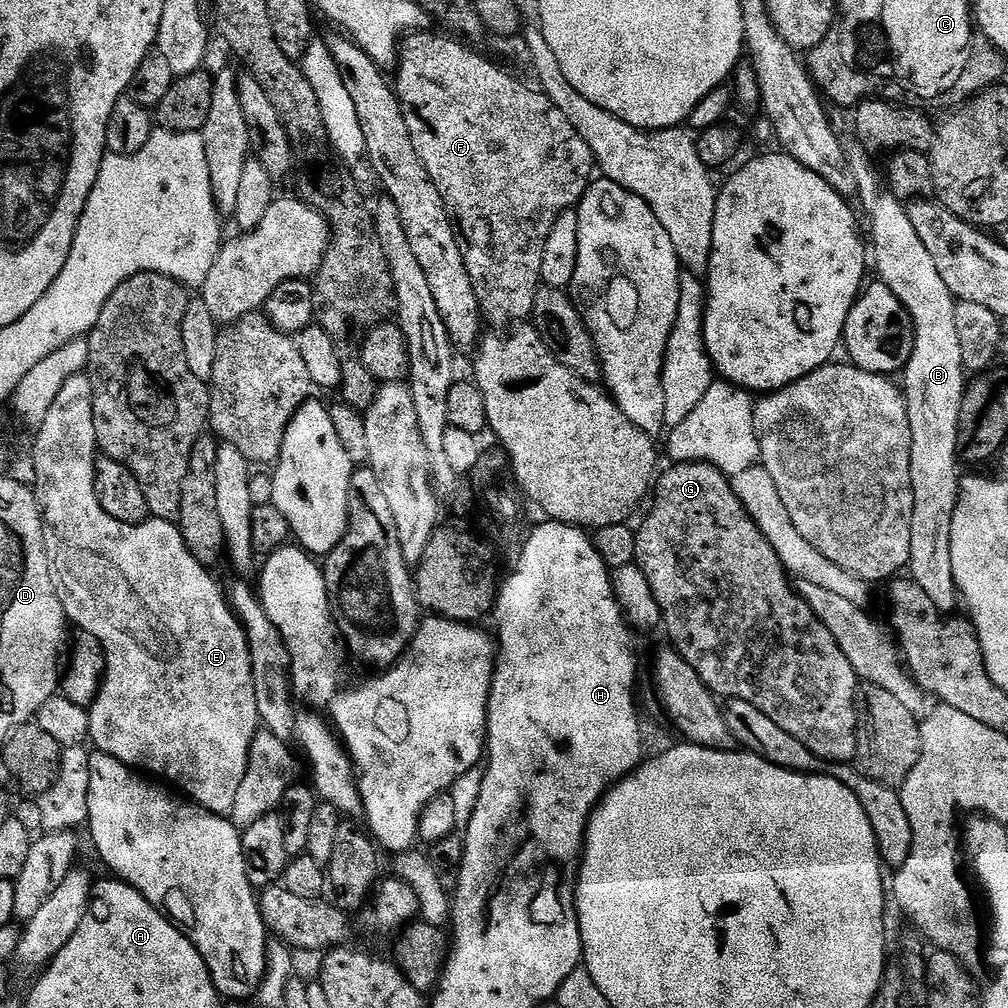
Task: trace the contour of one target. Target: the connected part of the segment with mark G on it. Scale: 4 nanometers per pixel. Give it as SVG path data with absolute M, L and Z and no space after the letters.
M673 463L671 467L672 469L664 477L662 477L663 475L659 477L654 488L656 501L653 502L652 509L649 510L648 517L644 520L644 525L636 532L635 559L635 563L640 565L642 574L646 574L646 580L650 582L654 596L658 598L663 627L665 629L668 627L668 636L672 639L669 640L671 647L680 652L682 658L686 658L686 662L690 662L690 666L694 666L694 670L698 670L698 678L702 678L705 686L717 697L728 700L745 700L758 706L758 710L762 710L762 714L774 718L774 722L778 722L778 726L782 726L782 730L786 730L786 734L794 734L794 738L798 738L798 742L805 744L818 759L834 764L849 763L853 759L851 756L856 752L856 743L860 740L860 720L862 724L861 713L860 716L856 713L858 677L854 666L850 666L846 654L842 654L838 642L834 642L834 634L830 634L830 630L826 630L826 626L822 626L822 622L816 617L814 610L810 610L808 603L796 591L793 581L790 579L790 573L778 558L774 546L770 546L770 542L764 537L762 530L758 530L758 526L742 506L738 494L732 489L731 479L722 470L709 464Z

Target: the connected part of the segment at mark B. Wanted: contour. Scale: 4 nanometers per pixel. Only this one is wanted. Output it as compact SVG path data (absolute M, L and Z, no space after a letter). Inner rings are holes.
M852 138L844 145L848 165L856 179L856 196L868 215L872 227L870 252L876 255L879 283L885 284L906 306L916 327L916 345L910 362L902 373L903 393L908 401L910 434L912 435L912 462L910 472L914 486L914 515L911 519L911 579L920 585L938 610L950 614L959 605L959 588L954 578L951 561L951 523L958 505L962 461L958 455L960 415L966 387L966 371L962 347L958 338L955 310L957 299L946 290L930 250L922 246L918 230L908 217L905 201L897 198L885 181L872 169L873 157Z

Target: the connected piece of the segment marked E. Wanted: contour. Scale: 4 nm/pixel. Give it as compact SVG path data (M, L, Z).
M81 374L70 378L70 382L62 386L62 394L54 398L54 406L50 406L50 414L46 414L46 422L42 422L35 436L36 445L32 448L32 472L36 475L34 491L40 502L40 511L44 513L45 525L50 529L51 543L54 545L54 572L58 577L58 588L64 601L64 615L71 623L73 620L77 624L75 627L79 631L94 634L94 638L98 638L104 651L104 680L100 684L96 701L87 709L91 743L96 743L95 747L99 751L118 758L133 770L143 770L169 785L177 784L172 786L179 789L192 803L200 804L206 810L217 814L231 813L238 786L246 775L251 743L262 728L258 714L258 698L254 698L254 674L248 635L244 633L243 624L236 619L236 613L233 612L225 593L224 596L220 593L220 588L212 577L213 573L200 564L198 558L194 558L194 554L190 554L179 527L173 521L149 518L142 524L128 525L106 514L106 510L102 510L96 497L98 445L94 430L92 379L88 375Z

